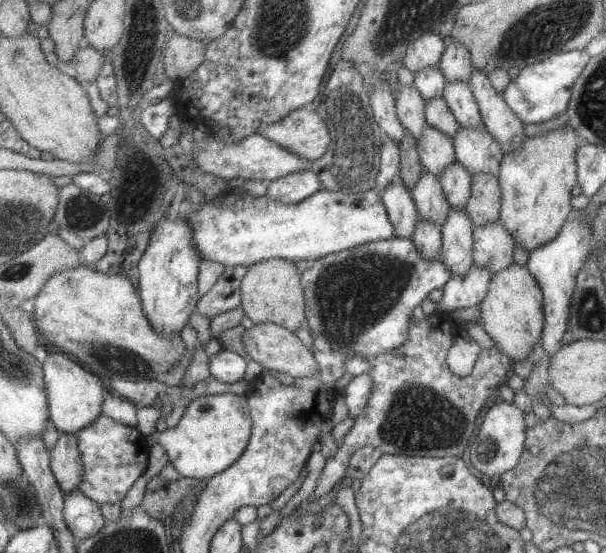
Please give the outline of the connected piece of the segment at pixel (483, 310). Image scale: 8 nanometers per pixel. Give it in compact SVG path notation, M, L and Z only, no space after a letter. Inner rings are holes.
M511 262L509 268L491 277L487 295L480 303L480 316L485 331L495 342L493 353L507 355L513 365L528 361L529 350L535 346L537 340L542 339L545 315L543 290L537 280L533 279L527 266Z

